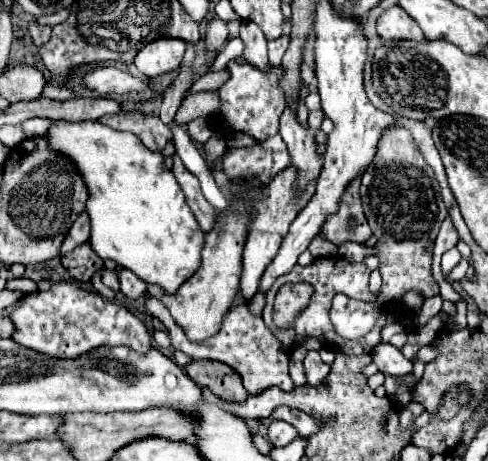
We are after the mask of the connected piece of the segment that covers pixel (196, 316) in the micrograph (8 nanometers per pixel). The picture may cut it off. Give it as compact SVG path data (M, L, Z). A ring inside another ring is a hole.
M251 190L245 198L235 198L235 206L227 208L221 212L221 218L217 220L215 232L205 234L205 248L203 248L203 262L201 268L177 290L177 294L163 294L159 286L149 286L149 294L157 296L167 310L171 312L173 320L183 328L185 336L191 342L203 342L211 336L215 336L221 328L223 316L229 312L235 294L239 290L239 280L241 280L241 270L243 270L243 246L245 246L245 234L247 226L251 222L247 202L251 198L259 198L261 190Z

